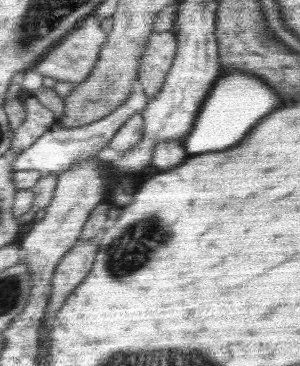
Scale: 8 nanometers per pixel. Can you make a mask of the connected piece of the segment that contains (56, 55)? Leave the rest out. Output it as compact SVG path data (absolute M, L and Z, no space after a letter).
M91 16L83 20L83 24L77 30L73 30L61 44L52 47L45 57L34 64L33 68L43 76L49 76L59 82L73 82L77 85L88 77L89 72L95 66L107 36L108 33L101 27L101 20Z

